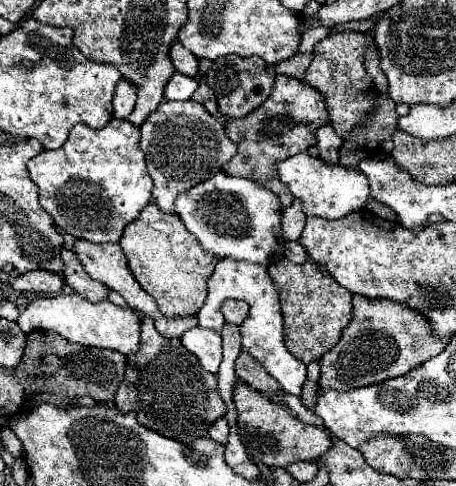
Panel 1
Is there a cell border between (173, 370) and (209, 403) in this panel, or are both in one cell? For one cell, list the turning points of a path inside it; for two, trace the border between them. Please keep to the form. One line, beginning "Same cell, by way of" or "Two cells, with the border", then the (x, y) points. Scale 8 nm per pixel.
Same cell, by way of (193, 391)

